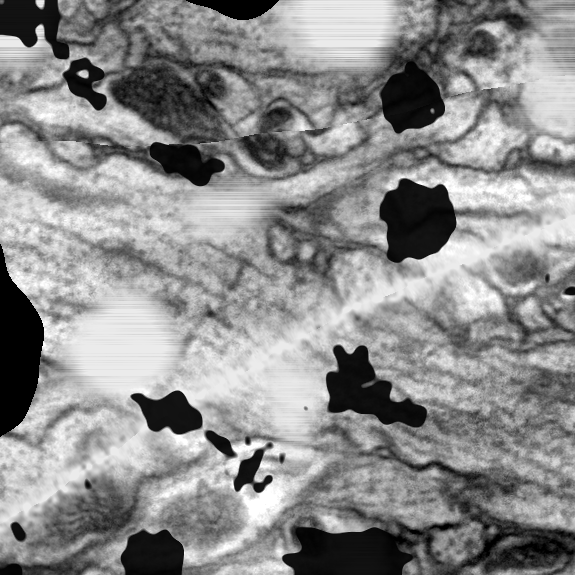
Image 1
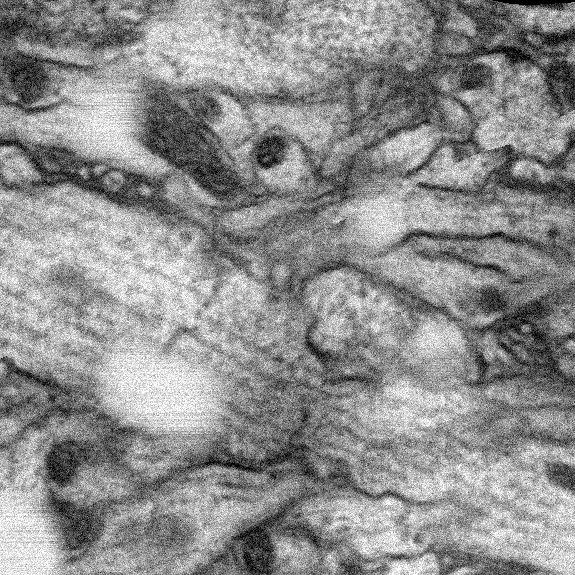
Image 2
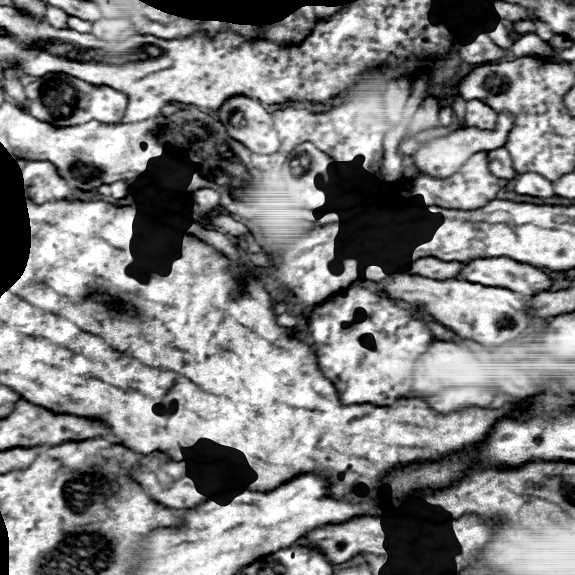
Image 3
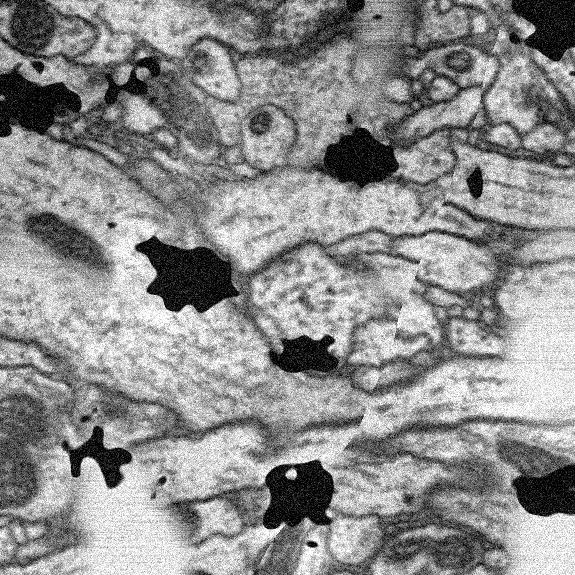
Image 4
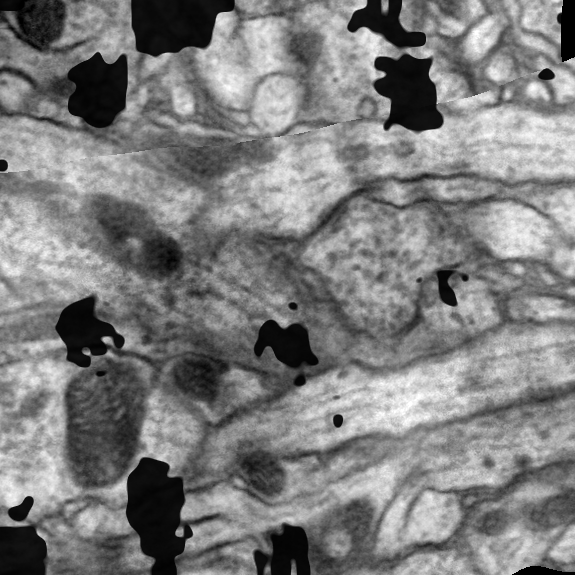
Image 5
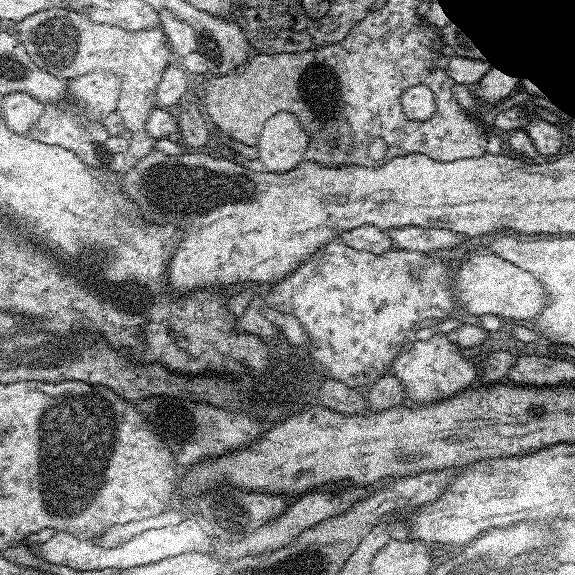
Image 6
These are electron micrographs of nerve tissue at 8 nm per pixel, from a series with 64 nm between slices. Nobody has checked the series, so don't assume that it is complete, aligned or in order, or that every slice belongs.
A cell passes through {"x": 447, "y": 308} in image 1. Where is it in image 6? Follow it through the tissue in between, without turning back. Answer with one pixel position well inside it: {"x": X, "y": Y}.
{"x": 435, "y": 371}

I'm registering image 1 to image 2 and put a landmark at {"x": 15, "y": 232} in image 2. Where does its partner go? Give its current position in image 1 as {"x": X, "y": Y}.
{"x": 65, "y": 206}

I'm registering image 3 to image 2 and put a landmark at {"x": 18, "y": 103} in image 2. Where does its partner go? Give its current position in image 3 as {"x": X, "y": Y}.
{"x": 48, "y": 121}

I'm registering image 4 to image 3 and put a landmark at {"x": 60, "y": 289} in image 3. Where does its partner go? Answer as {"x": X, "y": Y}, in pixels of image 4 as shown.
{"x": 9, "y": 216}

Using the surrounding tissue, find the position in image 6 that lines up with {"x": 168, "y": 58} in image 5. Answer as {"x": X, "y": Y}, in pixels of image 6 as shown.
{"x": 182, "y": 90}

